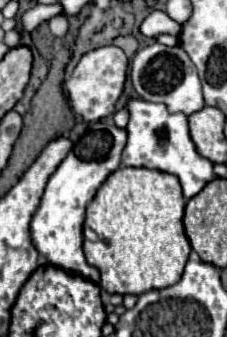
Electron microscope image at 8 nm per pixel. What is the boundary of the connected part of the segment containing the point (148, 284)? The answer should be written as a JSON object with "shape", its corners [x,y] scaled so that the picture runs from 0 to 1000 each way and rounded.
{"shape":[[[524,496],[507,513],[489,513],[383,614],[374,674],[410,680],[427,691],[427,709],[366,715],[383,780],[427,792],[445,810],[445,858],[463,858],[480,875],[621,875],[639,864],[727,858],[780,840],[841,751],[841,727],[806,674],[806,620],[815,596],[789,531],[771,519],[639,496]]]}

